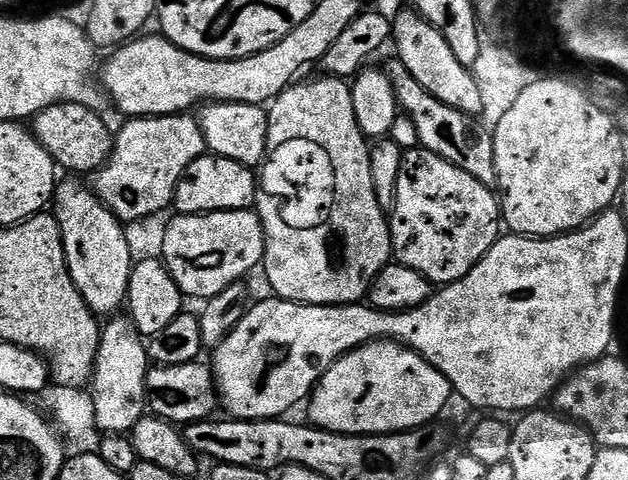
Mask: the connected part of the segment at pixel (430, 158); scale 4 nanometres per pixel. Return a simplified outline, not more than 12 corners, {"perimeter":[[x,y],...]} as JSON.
{"perimeter":[[420,147],[387,220],[396,264],[437,287],[503,233],[498,194]]}

